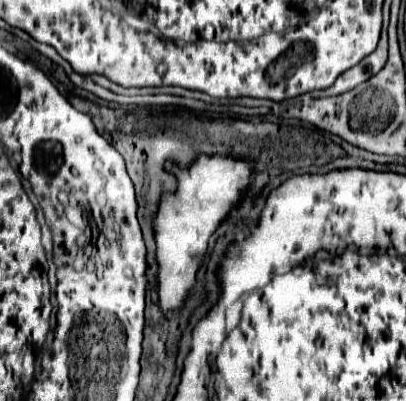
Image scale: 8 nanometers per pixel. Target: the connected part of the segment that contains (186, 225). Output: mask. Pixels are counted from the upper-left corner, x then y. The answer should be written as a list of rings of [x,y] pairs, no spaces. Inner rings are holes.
[[[199,155],[199,159],[191,165],[191,169],[173,169],[173,165],[169,165],[169,171],[177,173],[179,189],[177,189],[177,193],[163,193],[159,211],[157,211],[157,219],[153,223],[155,241],[157,241],[157,261],[159,261],[159,301],[161,301],[163,313],[173,313],[185,301],[185,297],[195,281],[197,267],[201,265],[201,257],[207,251],[207,241],[213,235],[213,231],[219,227],[219,223],[225,219],[229,207],[235,201],[239,201],[243,191],[247,189],[251,167],[243,159],[231,159],[225,155],[223,157],[221,155],[213,155],[213,157]]]

